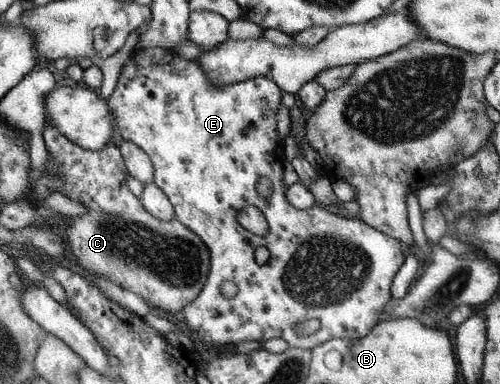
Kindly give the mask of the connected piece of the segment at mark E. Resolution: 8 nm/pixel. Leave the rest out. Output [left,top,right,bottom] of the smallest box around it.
[105,47,407,354]

